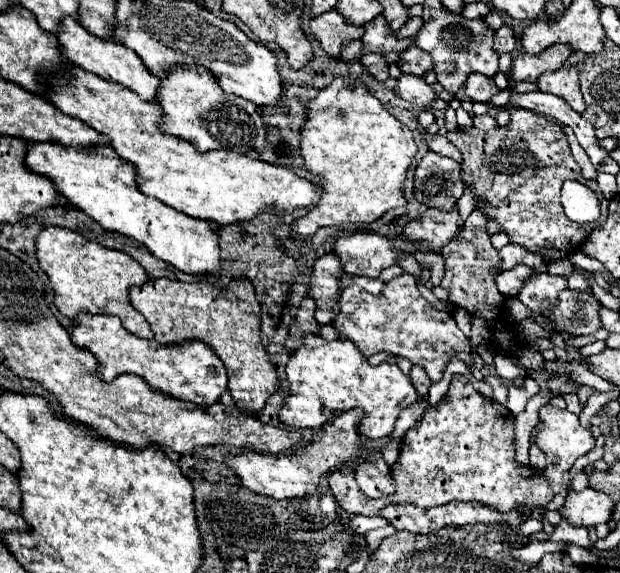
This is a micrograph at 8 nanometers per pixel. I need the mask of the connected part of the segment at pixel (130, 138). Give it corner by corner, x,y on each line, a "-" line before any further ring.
72,67
60,73
60,77
44,77
44,85
48,85
46,99
52,105
106,135
108,145
116,149
118,157
134,165
136,187
144,195
156,197
190,217
230,225
252,219
266,209
292,213
294,209
308,207
314,199
316,185
300,179
286,167
224,149
202,153
180,137
164,135
158,129
162,117
160,105
142,101
138,93
124,85
106,81
80,67

